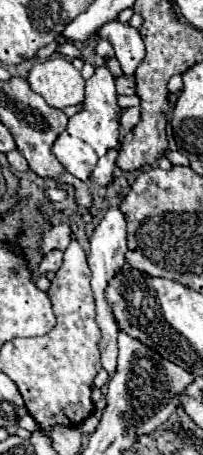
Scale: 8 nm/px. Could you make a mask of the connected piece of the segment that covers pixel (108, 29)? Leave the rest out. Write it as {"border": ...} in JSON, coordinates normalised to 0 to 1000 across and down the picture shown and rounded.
{"border":[[[542,46],[493,64],[483,77],[552,95],[611,165],[660,165],[670,143],[709,130],[709,95],[680,64],[640,59],[631,51],[601,55],[581,46]]]}

